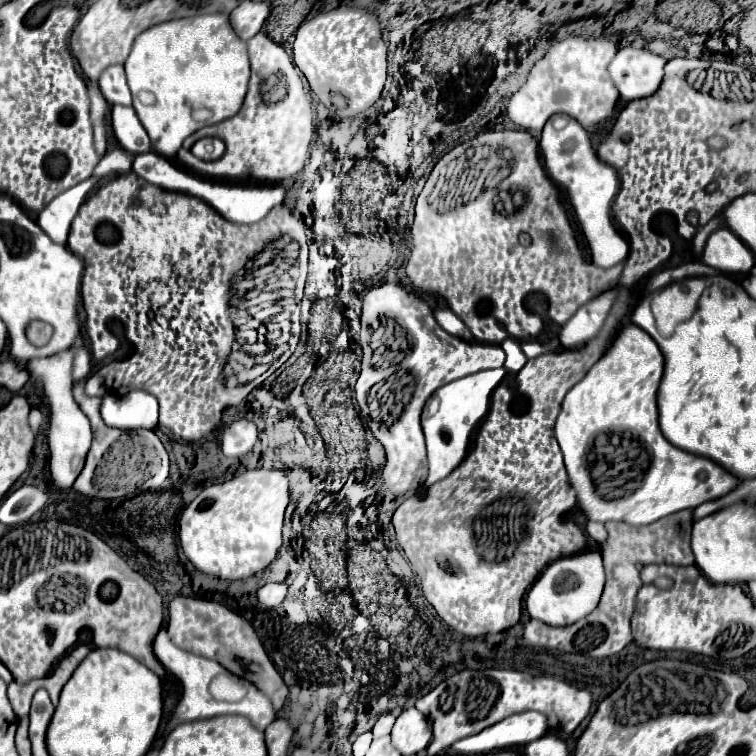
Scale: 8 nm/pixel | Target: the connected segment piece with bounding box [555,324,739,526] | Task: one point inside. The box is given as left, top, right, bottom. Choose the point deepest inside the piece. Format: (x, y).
(621, 467)

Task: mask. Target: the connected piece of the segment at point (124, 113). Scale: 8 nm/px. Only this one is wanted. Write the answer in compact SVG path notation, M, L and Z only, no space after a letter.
M113 106L111 126L121 148L136 154L148 153L151 150L147 132L143 132L143 126L131 106Z

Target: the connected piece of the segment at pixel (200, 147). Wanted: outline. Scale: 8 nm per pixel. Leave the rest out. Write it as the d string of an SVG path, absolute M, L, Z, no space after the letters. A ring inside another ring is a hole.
M201 138L193 144L191 152L201 160L217 160L225 152L225 144L219 138Z

